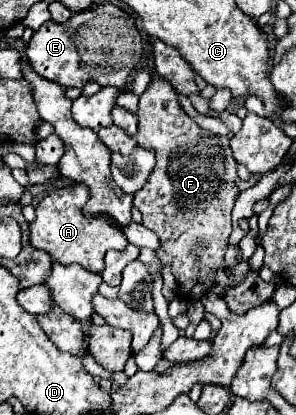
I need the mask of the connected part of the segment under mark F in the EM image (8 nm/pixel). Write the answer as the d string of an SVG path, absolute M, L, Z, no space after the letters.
M154 77L150 87L140 95L136 115L138 115L136 141L140 147L156 151L156 167L150 173L146 185L140 191L136 191L134 205L140 209L144 227L154 231L160 239L160 249L156 249L156 257L160 259L160 267L172 269L172 275L176 277L178 283L176 297L186 303L190 303L190 299L198 301L216 285L216 273L224 265L228 237L232 233L230 213L240 193L234 183L238 173L236 159L232 157L230 149L230 139L198 127L198 123L182 111L172 85L158 77Z

